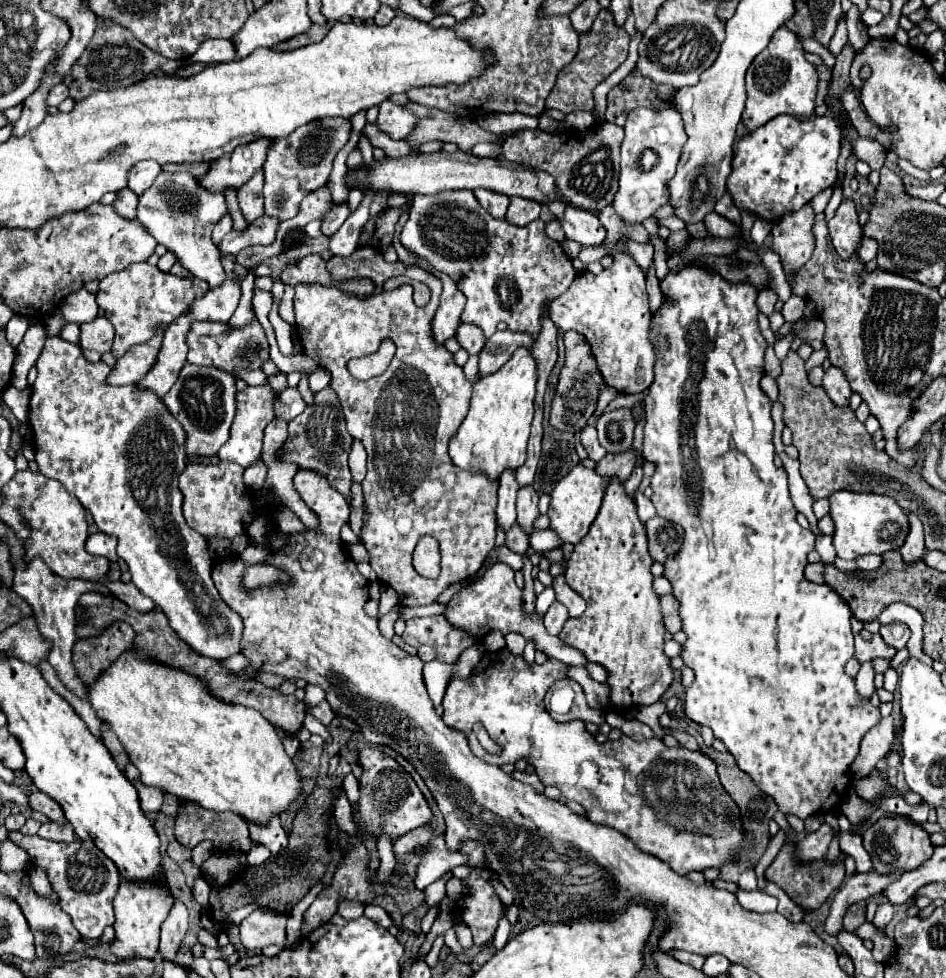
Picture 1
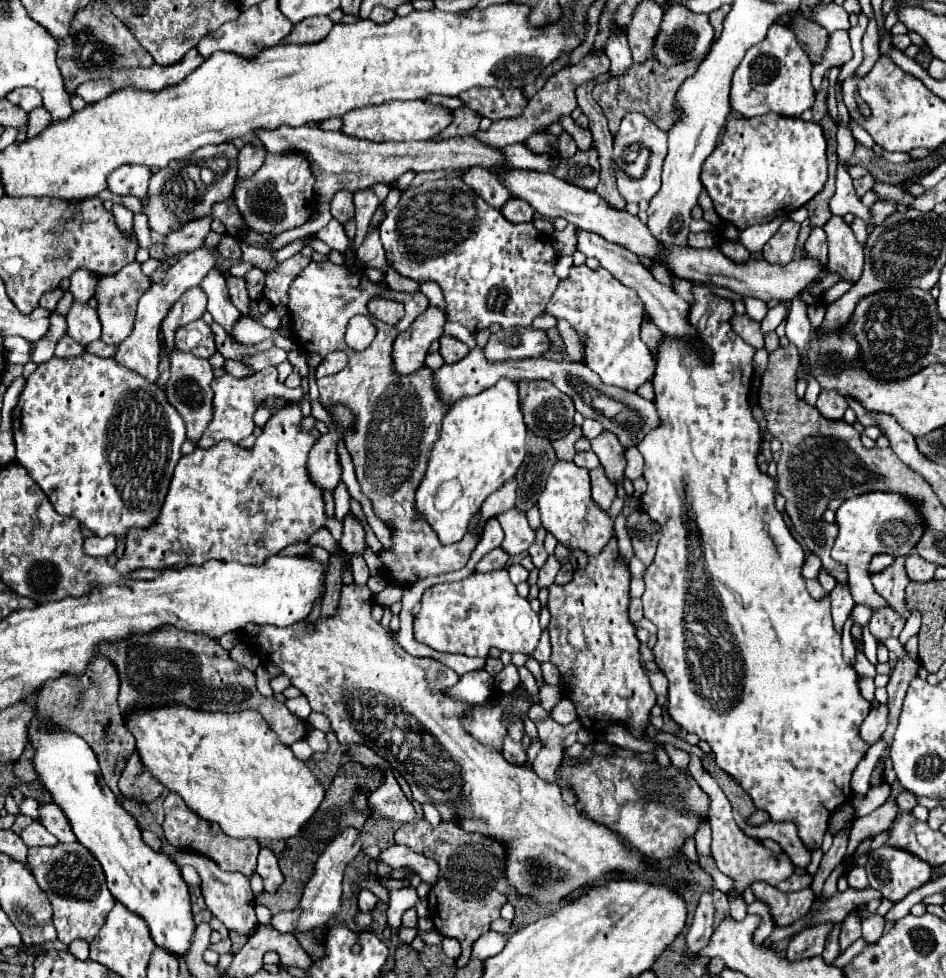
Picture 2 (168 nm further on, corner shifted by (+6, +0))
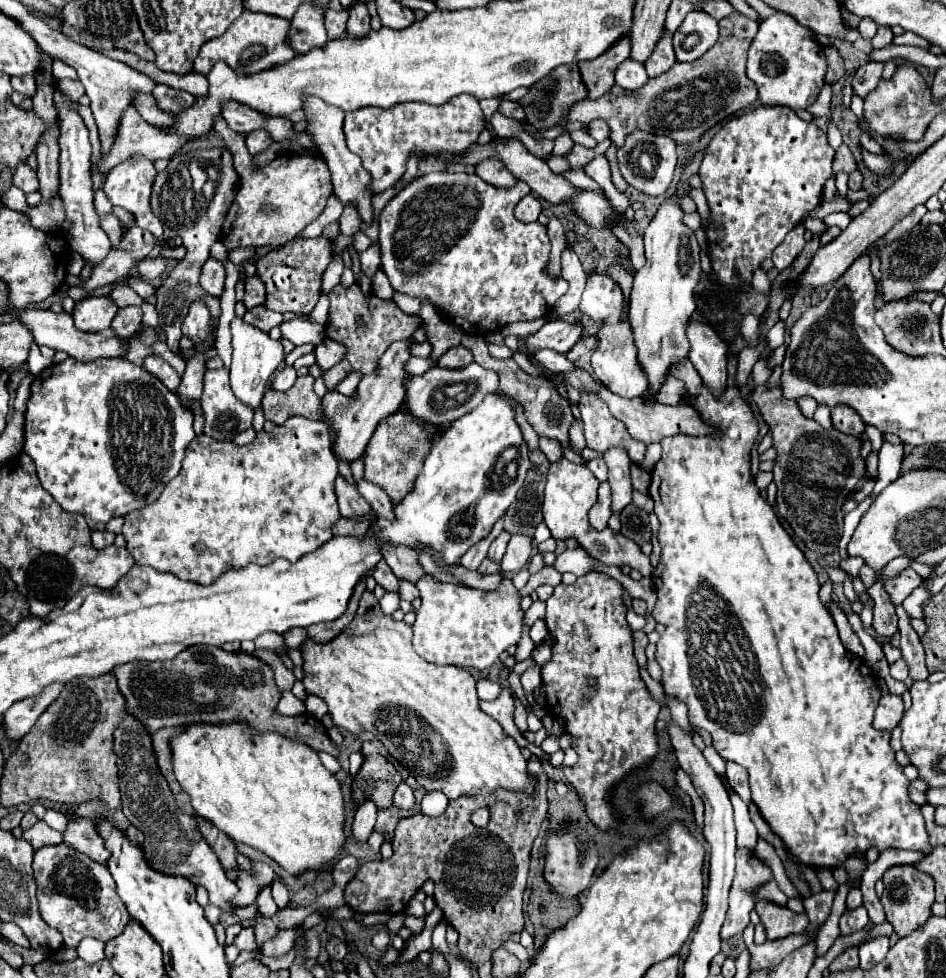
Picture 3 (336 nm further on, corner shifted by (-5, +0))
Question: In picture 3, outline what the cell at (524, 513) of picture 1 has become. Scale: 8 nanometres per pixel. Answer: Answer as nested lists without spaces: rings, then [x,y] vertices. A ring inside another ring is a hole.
[[[514,534],[508,542],[508,550],[502,558],[502,572],[510,574],[510,572],[522,570],[528,564],[530,554],[532,554],[532,538]]]

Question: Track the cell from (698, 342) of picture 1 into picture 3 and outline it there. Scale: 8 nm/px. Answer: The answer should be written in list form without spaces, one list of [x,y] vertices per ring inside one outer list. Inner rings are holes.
[[[738,354],[728,356],[728,386],[720,396],[714,396],[712,390],[704,384],[702,392],[698,396],[684,394],[684,402],[696,410],[700,420],[712,428],[710,434],[704,436],[668,436],[662,440],[662,458],[652,470],[652,484],[650,484],[650,496],[654,500],[654,512],[660,520],[658,528],[658,542],[662,548],[662,558],[658,568],[654,570],[654,586],[658,592],[658,600],[654,606],[654,620],[666,626],[666,632],[660,636],[656,644],[656,660],[662,668],[662,684],[670,698],[676,698],[688,706],[688,718],[694,728],[706,730],[712,736],[712,744],[716,752],[724,760],[732,760],[740,766],[744,766],[750,774],[750,790],[752,800],[758,806],[764,820],[770,824],[772,832],[782,838],[782,842],[788,846],[788,850],[802,862],[810,866],[828,866],[834,868],[838,862],[844,862],[848,854],[854,850],[866,852],[870,846],[884,848],[904,848],[904,850],[922,850],[930,852],[928,834],[924,830],[924,818],[920,814],[920,806],[910,802],[908,798],[908,784],[910,780],[904,776],[902,766],[894,758],[894,750],[890,748],[890,734],[874,730],[872,718],[874,710],[878,706],[880,694],[876,690],[876,674],[866,662],[858,656],[852,656],[840,642],[838,628],[822,604],[818,590],[820,582],[806,560],[804,552],[796,546],[792,536],[784,530],[780,524],[774,508],[768,504],[768,500],[760,494],[754,474],[750,470],[752,460],[752,448],[758,440],[758,420],[754,412],[750,410],[748,402],[742,398],[740,388],[736,386],[736,372],[738,372]]]

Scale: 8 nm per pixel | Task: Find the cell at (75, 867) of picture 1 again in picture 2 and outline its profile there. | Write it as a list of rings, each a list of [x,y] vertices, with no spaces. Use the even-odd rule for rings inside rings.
[[[79,842],[73,844],[55,844],[51,848],[39,846],[29,848],[27,856],[29,868],[39,884],[39,888],[49,896],[53,906],[53,926],[57,930],[57,938],[63,944],[73,942],[75,938],[91,942],[95,934],[101,930],[111,906],[115,900],[105,884],[105,874],[95,856]]]

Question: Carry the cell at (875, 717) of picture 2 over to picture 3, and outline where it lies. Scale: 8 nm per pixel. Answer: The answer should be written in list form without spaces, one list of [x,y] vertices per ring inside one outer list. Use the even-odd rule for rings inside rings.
[[[894,694],[882,696],[880,704],[876,708],[876,714],[874,714],[874,728],[892,732],[898,726],[898,722],[902,720],[902,716],[904,716],[902,698],[894,696]]]

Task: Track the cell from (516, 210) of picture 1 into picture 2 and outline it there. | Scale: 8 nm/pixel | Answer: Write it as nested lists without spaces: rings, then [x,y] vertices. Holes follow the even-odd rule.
[[[515,196],[509,198],[503,204],[501,212],[505,214],[507,220],[511,220],[515,224],[519,224],[519,222],[531,222],[533,220],[533,214],[535,214],[535,210],[529,206],[529,202],[525,202],[523,198],[515,198]]]

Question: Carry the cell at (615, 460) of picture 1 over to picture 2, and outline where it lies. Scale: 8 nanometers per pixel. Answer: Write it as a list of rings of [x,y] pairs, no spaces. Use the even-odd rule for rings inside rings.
[[[595,468],[591,470],[591,500],[601,508],[601,510],[609,510],[611,502],[617,496],[617,486],[611,484],[607,480],[607,476],[603,474],[603,468]]]

